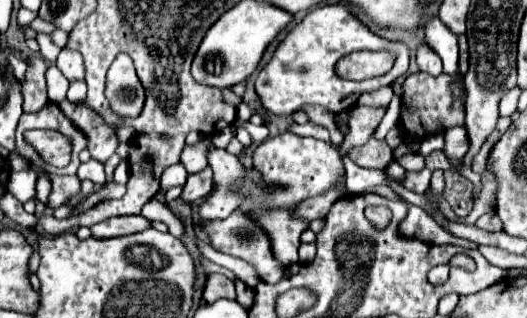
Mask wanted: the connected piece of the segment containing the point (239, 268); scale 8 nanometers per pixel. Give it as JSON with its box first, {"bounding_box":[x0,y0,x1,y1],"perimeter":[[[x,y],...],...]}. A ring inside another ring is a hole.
{"bounding_box":[197,239,259,289],"perimeter":[[[197,239],[197,243],[199,243],[201,253],[203,253],[209,261],[213,261],[213,263],[217,263],[217,265],[221,265],[221,267],[225,267],[225,269],[229,269],[229,271],[231,271],[231,273],[235,273],[241,281],[245,281],[251,289],[255,289],[255,287],[259,285],[257,271],[255,271],[251,265],[247,265],[247,263],[245,263],[245,261],[241,261],[241,259],[235,259],[235,257],[223,255],[223,253],[219,253],[217,249],[213,249],[213,247],[205,245],[205,243],[201,243],[199,239]]]}

